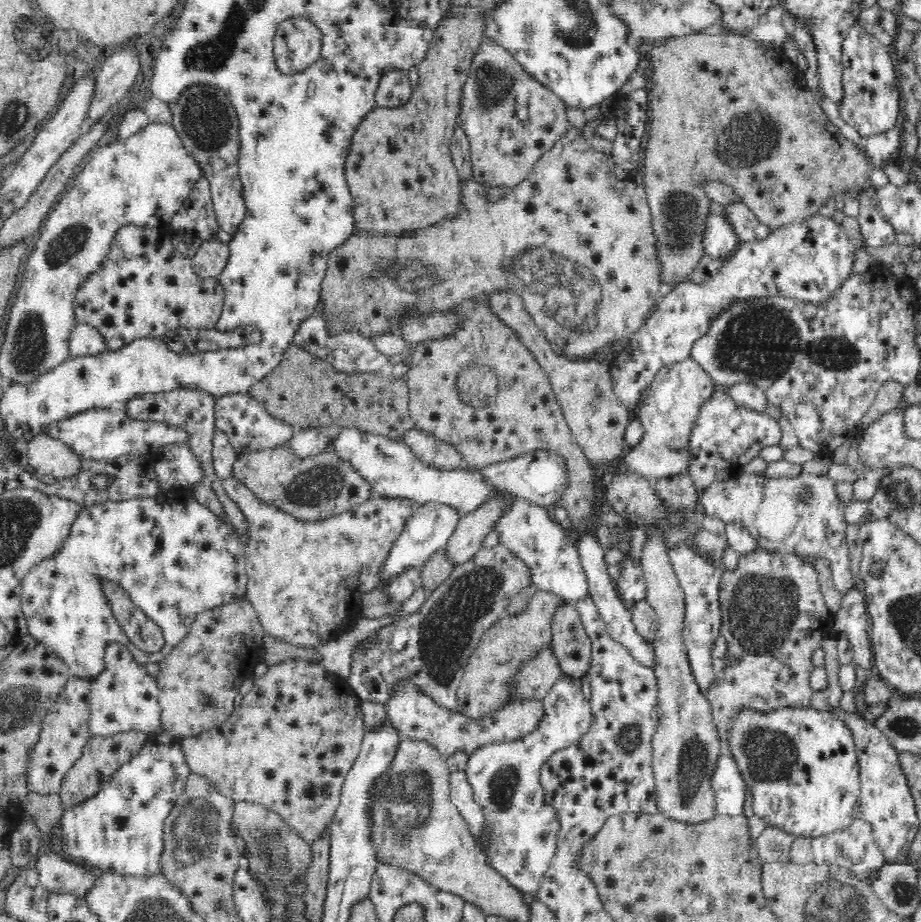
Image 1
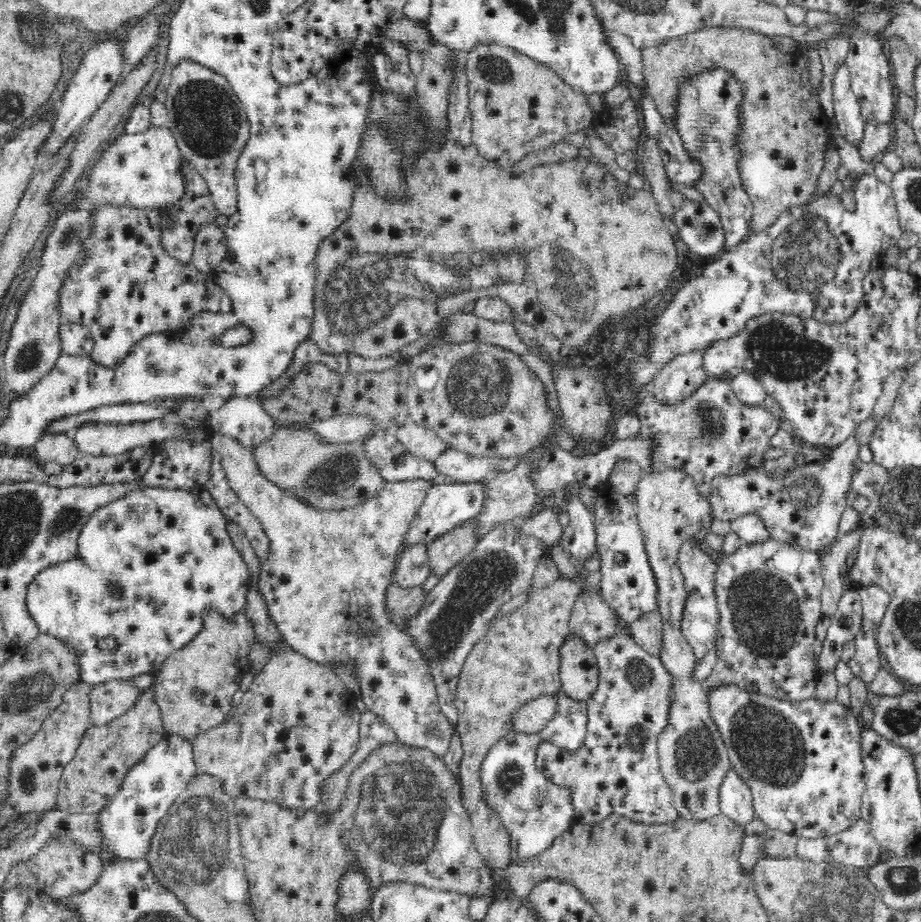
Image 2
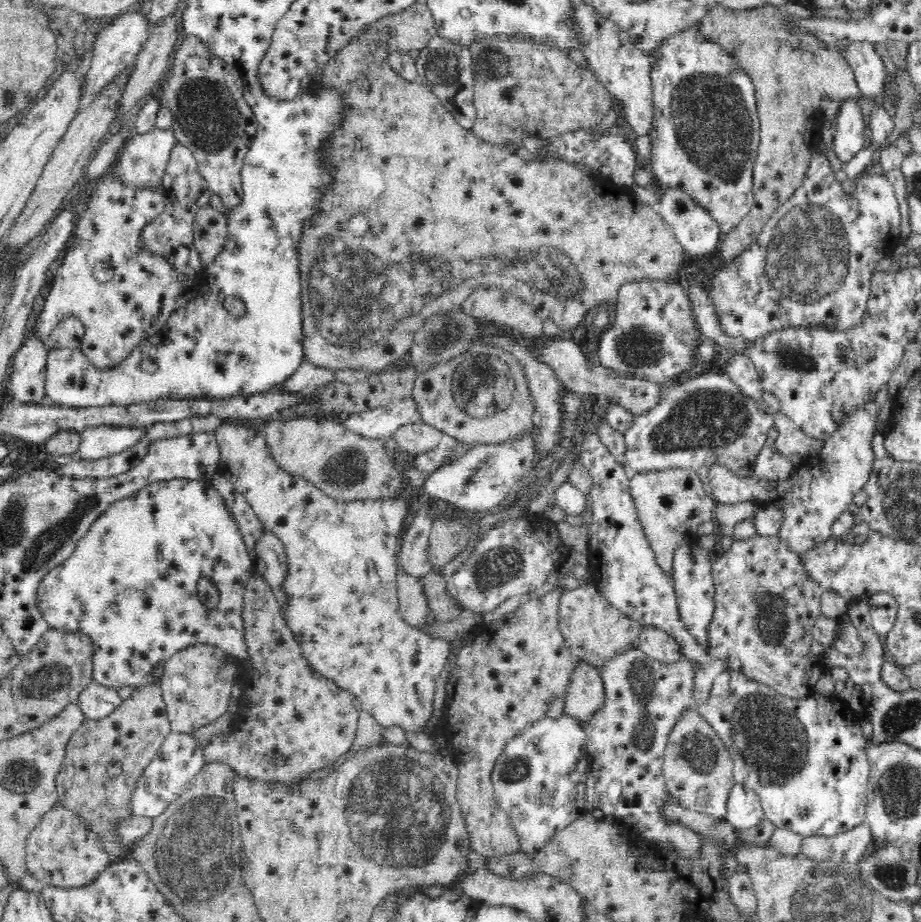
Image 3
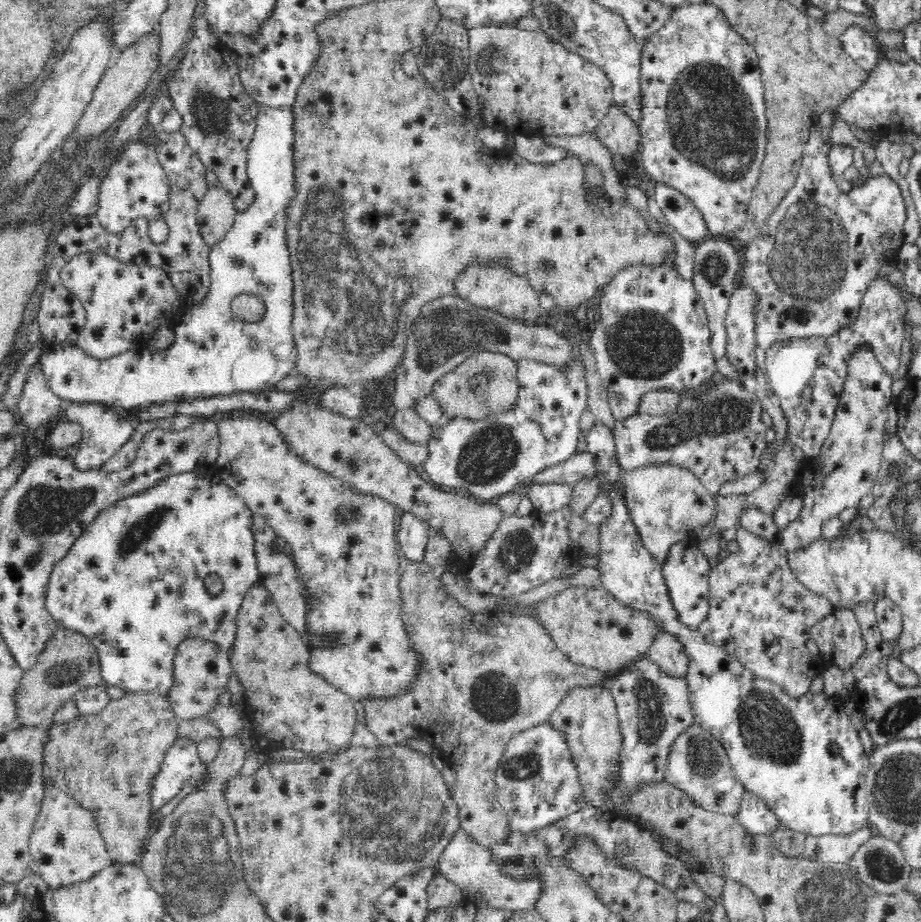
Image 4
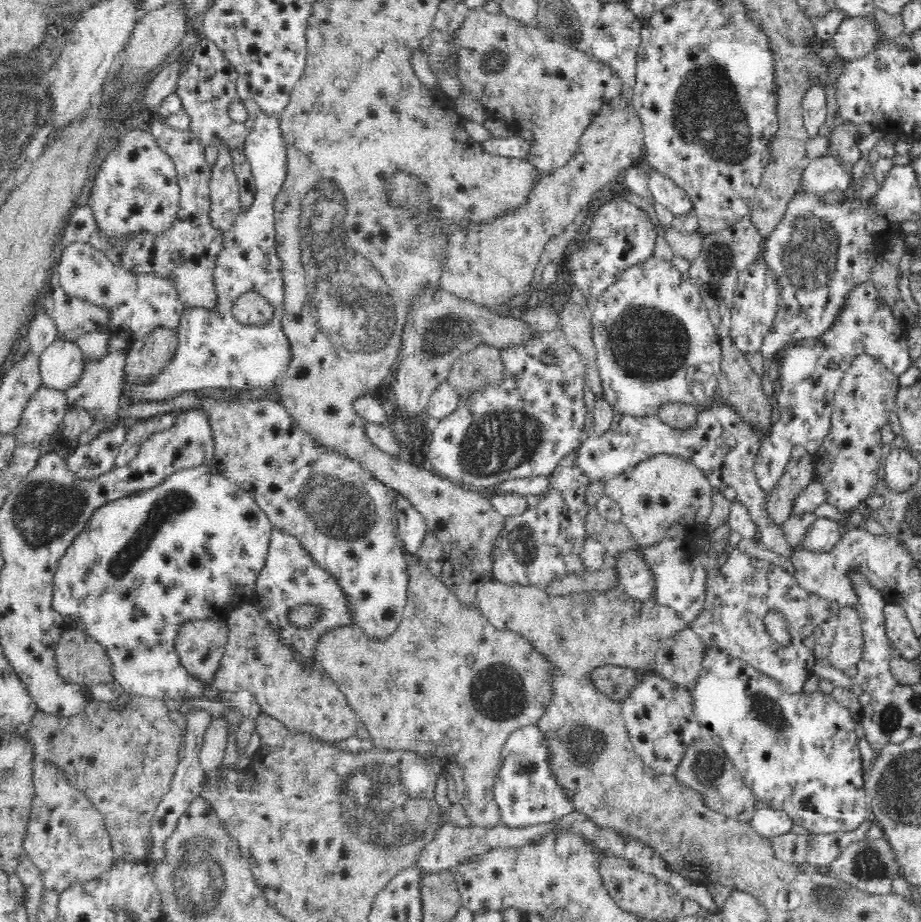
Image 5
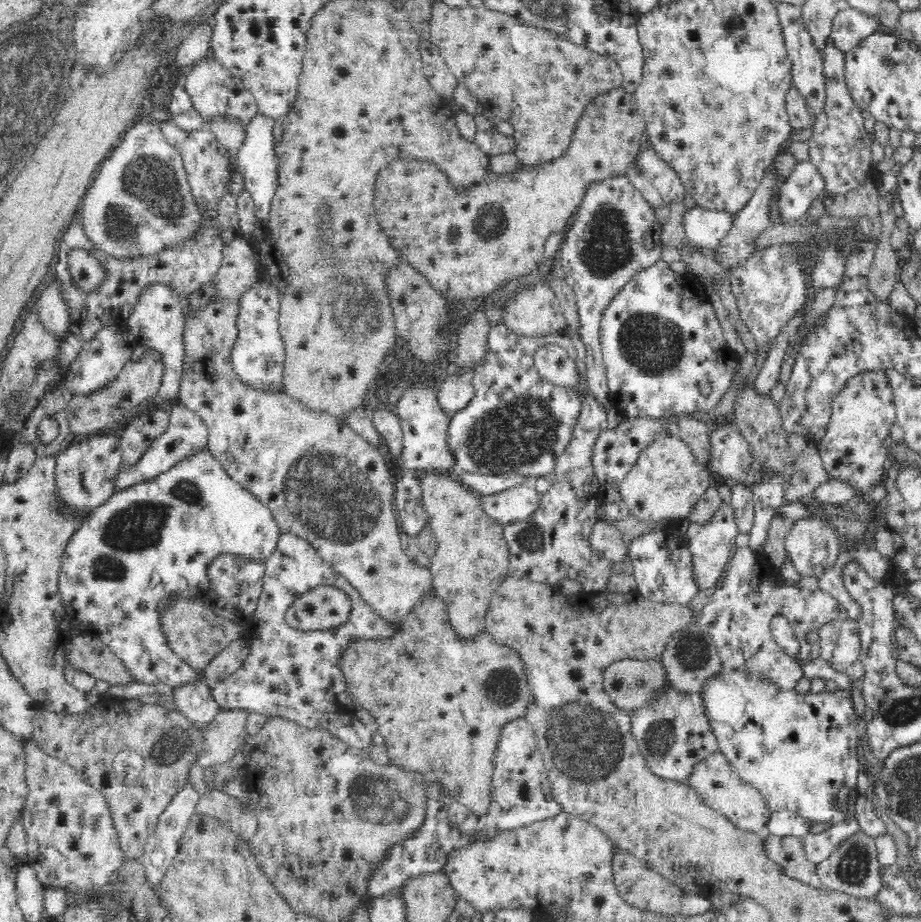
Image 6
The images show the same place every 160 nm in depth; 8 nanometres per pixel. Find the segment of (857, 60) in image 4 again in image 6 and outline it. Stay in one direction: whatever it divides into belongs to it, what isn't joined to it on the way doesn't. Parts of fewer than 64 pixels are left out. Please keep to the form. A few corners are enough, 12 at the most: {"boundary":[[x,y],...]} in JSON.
{"boundary":[[843,4],[833,20],[831,42],[846,52],[878,31],[876,17]]}

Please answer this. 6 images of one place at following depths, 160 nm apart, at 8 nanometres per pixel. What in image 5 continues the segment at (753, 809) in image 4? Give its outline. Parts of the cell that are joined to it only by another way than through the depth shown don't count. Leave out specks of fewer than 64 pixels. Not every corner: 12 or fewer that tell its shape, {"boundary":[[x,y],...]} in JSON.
{"boundary":[[759,805],[750,824],[770,839],[790,833],[794,820],[780,809]]}

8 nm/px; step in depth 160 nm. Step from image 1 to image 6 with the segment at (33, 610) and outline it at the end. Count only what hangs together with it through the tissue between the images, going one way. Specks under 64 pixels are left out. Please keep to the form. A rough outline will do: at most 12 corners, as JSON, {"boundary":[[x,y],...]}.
{"boundary":[[208,446],[118,490],[61,558],[72,618],[136,682],[205,676],[160,604],[266,560],[272,509]]}

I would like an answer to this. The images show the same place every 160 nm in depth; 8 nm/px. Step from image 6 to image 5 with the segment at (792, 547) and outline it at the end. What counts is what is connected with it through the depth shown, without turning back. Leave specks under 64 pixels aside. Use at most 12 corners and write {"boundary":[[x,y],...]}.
{"boundary":[[817,517],[798,548],[830,552],[841,540],[840,525]]}

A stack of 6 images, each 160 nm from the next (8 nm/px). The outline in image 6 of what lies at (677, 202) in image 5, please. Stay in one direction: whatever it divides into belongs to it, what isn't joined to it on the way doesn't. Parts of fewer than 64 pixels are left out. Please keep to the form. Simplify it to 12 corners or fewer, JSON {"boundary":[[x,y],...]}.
{"boundary":[[654,148],[636,164],[666,203],[682,202],[686,188]]}

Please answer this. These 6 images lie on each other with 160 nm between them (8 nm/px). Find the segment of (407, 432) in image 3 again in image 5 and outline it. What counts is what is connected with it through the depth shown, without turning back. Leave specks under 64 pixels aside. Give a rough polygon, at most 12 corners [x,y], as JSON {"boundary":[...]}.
{"boundary":[[421,286],[407,305],[391,385],[416,418],[478,343],[534,332],[504,310]]}

